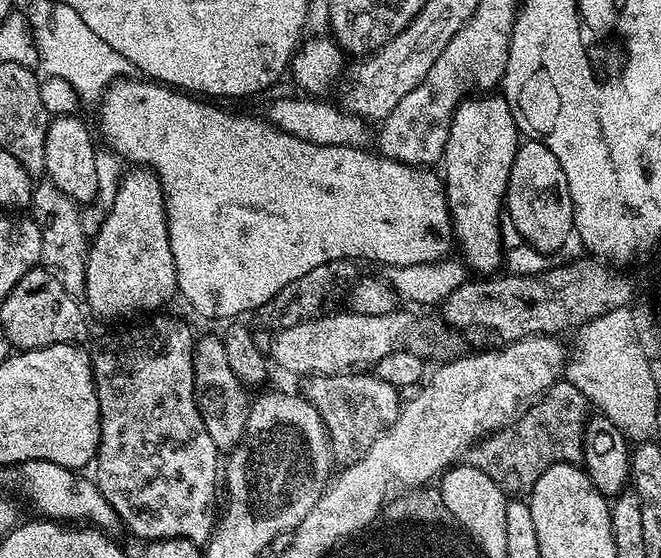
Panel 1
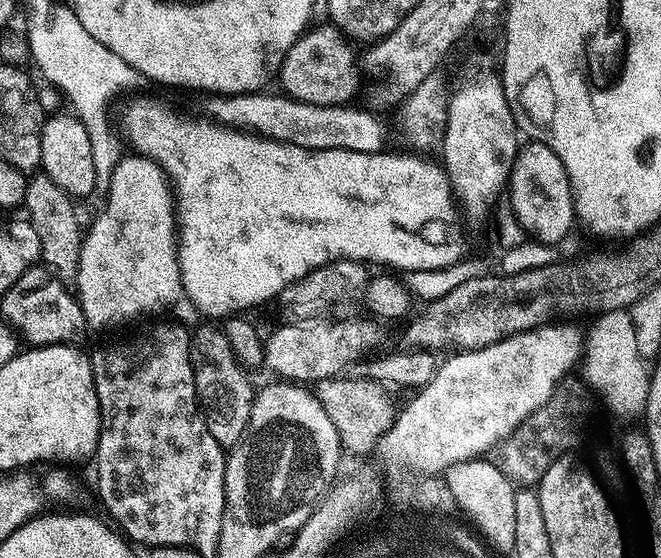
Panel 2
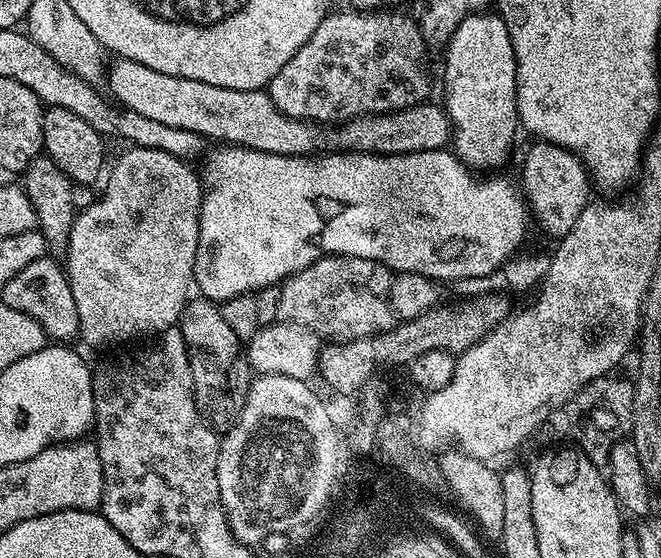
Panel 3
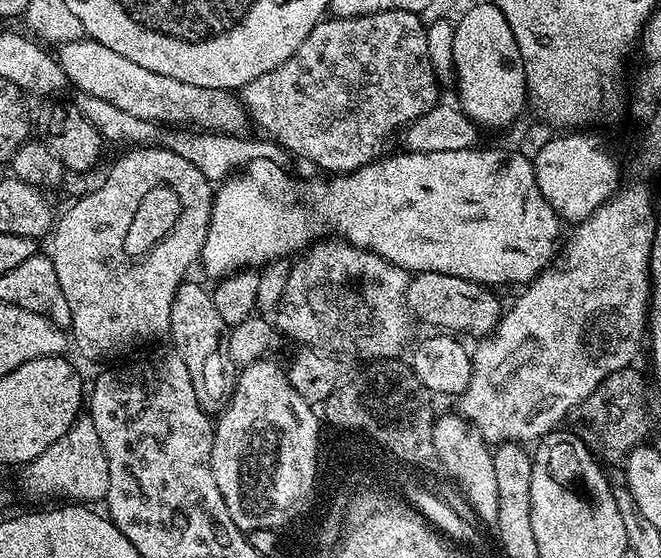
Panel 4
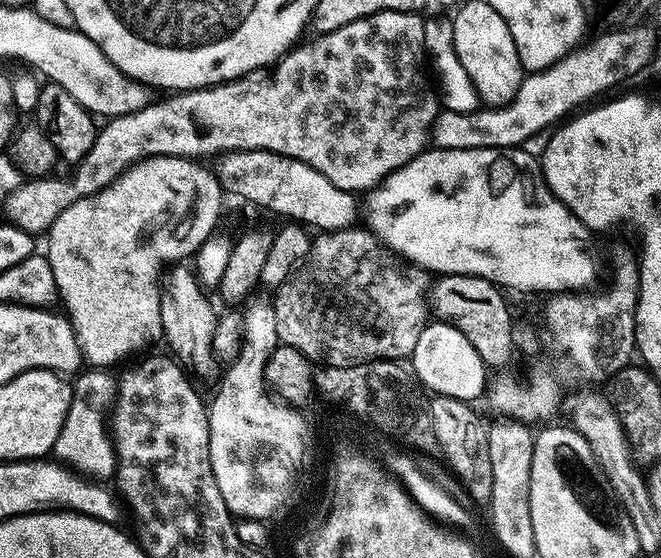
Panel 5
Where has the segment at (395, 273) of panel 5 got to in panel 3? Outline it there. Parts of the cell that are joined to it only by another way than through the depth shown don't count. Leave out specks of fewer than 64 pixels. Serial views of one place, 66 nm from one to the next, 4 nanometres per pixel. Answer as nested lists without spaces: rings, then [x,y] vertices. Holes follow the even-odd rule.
[[[330,256],[306,270],[293,272],[279,285],[276,319],[282,324],[297,324],[309,328],[328,342],[361,340],[378,336],[394,327],[390,293],[393,269],[370,258]]]

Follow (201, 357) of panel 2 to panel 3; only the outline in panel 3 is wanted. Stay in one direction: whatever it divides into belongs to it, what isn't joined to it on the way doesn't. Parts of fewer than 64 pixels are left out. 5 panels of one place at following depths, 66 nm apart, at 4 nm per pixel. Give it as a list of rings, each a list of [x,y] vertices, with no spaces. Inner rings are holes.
[[[203,298],[189,301],[178,327],[187,344],[195,406],[213,429],[228,431],[241,416],[252,381],[252,372],[244,359],[240,341],[222,318],[219,305]]]

